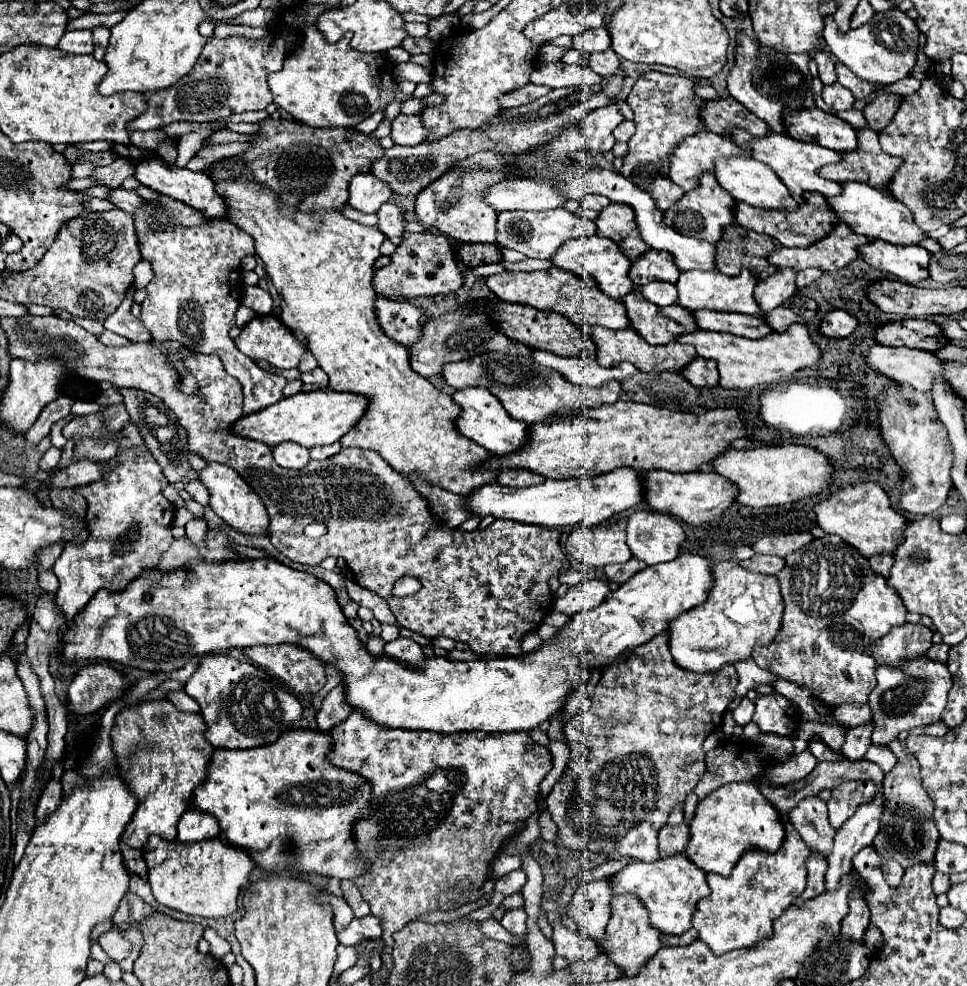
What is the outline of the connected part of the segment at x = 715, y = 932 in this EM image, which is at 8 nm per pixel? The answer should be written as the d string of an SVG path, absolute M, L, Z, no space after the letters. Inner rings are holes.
M785 820L785 824L789 826L789 836L785 836L783 846L777 852L771 854L763 850L747 850L735 864L731 876L725 878L713 873L707 874L711 894L697 902L693 928L697 928L699 940L709 944L715 956L735 948L751 948L755 942L771 936L773 920L791 906L799 892L803 892L807 876L805 862L811 850L793 828L793 824L789 820Z

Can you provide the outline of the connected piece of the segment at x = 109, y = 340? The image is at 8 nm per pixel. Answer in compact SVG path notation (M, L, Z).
M109 330L101 332L101 334L97 336L97 340L103 342L103 344L109 344L109 346L127 346L127 344L129 344L127 338L123 338L123 336L115 334L115 332L109 332Z

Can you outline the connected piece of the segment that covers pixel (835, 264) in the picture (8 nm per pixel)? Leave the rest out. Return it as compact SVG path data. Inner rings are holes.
M843 222L835 224L835 228L821 238L819 242L807 248L783 248L769 252L767 260L777 268L791 266L795 270L803 270L809 266L817 266L821 270L839 270L845 268L851 260L859 256L859 246L867 244L865 236L851 232Z

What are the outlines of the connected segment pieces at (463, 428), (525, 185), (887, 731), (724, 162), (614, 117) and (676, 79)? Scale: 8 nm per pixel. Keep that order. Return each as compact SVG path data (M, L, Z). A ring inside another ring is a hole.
M471 386L471 388L461 388L461 390L455 390L453 394L453 400L461 406L461 414L457 416L455 420L455 426L457 426L457 432L477 444L481 444L485 450L489 450L491 454L509 454L509 452L515 452L519 450L523 444L527 444L529 440L529 426L521 420L515 420L507 414L507 410L501 406L501 402L491 394L487 392L487 388L481 388L481 386Z
M501 180L491 186L483 200L495 210L551 210L563 206L565 198L545 180Z
M921 656L919 660L905 664L903 668L887 668L879 666L877 686L869 694L869 708L873 714L873 744L889 744L897 738L899 732L911 730L917 726L927 726L941 720L941 712L947 702L947 694L951 690L951 676L945 664L933 664Z
M731 156L731 158L719 158L713 166L713 174L721 188L725 188L735 200L747 202L751 206L759 208L795 208L797 200L793 200L785 188L785 184L767 168L765 164L759 164L753 158L747 156Z
M609 104L605 108L597 108L593 112L589 112L581 122L579 122L579 130L585 138L585 148L591 154L597 152L607 152L613 148L615 138L613 138L613 130L623 122L625 118L621 116L617 104Z
M645 72L639 76L627 98L627 104L635 112L637 132L629 140L629 152L623 158L619 172L641 190L647 190L659 210L671 208L671 204L683 196L683 188L667 180L667 160L671 156L671 148L675 148L679 140L703 130L703 122L699 120L699 104L703 104L703 100L693 94L693 86L695 84L691 80L681 76Z

